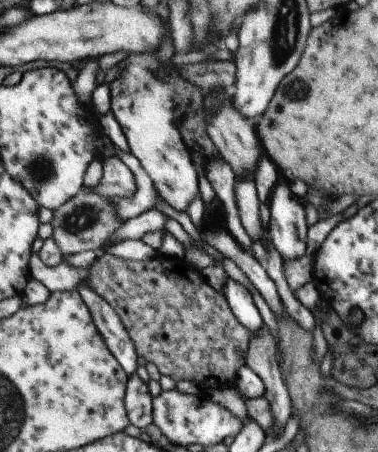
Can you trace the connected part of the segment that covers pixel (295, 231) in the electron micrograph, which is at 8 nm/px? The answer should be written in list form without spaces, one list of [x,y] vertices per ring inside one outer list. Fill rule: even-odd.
[[[282,178],[269,202],[271,240],[285,262],[297,260],[307,252],[309,224],[305,206],[290,190],[291,181]]]

